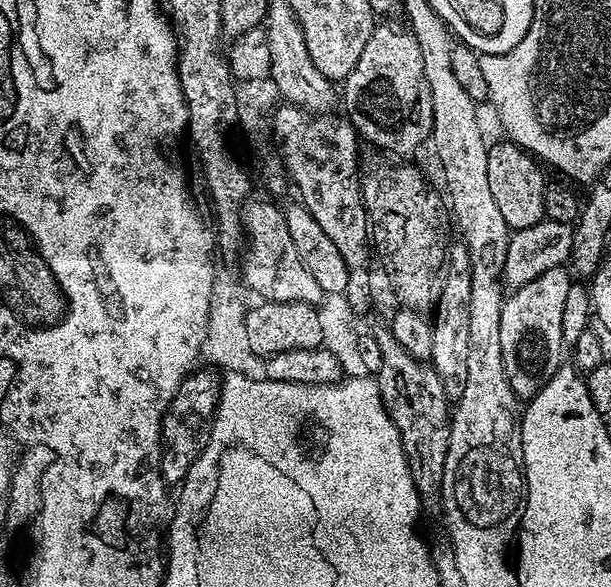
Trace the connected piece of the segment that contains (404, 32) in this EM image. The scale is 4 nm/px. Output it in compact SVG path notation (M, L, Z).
M381 23L376 26L367 39L367 47L363 47L363 55L359 55L359 63L351 71L351 75L343 82L344 116L357 130L362 142L370 141L377 149L385 153L394 153L394 158L409 159L421 144L430 140L433 132L433 104L431 103L431 87L427 87L427 75L423 71L423 55L419 51L419 43L408 28L393 25L397 23Z

